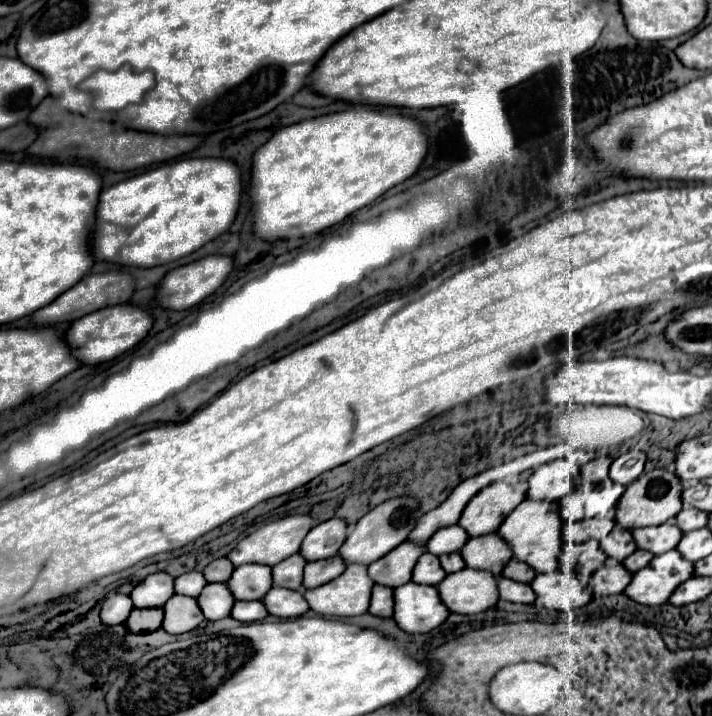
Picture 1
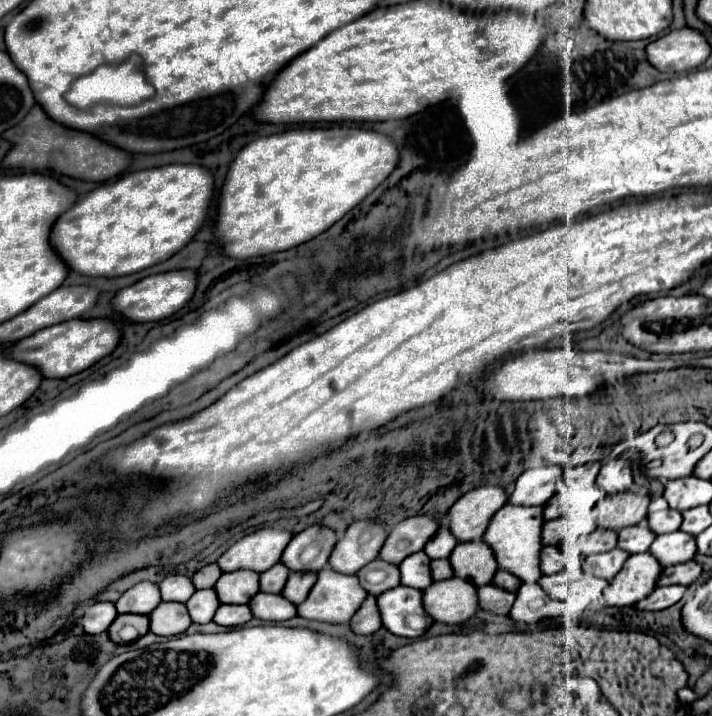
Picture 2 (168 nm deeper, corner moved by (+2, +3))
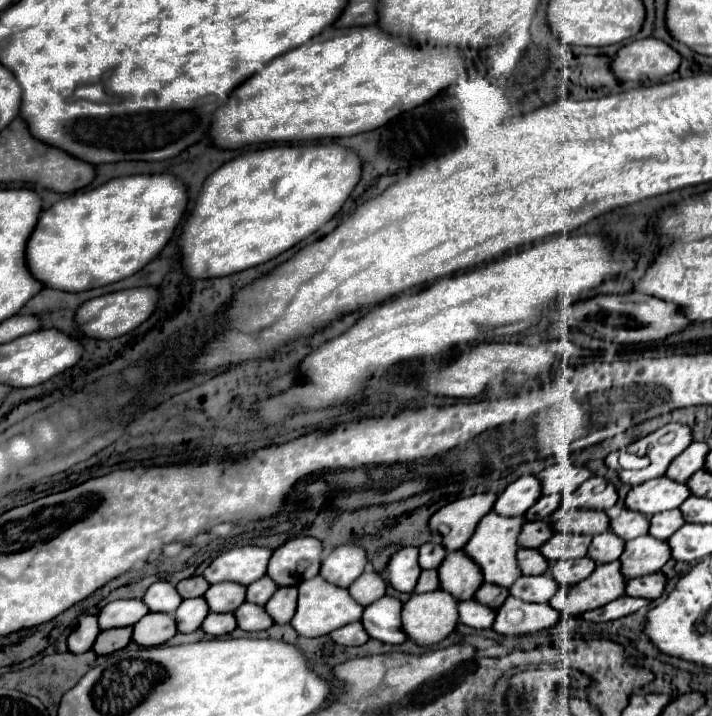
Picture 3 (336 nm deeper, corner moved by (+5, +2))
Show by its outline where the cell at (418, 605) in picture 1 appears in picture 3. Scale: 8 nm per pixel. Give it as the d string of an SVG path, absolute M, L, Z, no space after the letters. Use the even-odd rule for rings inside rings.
M384 596L366 606L362 624L370 638L388 644L402 644L406 640L406 634L402 632L402 602L398 598Z

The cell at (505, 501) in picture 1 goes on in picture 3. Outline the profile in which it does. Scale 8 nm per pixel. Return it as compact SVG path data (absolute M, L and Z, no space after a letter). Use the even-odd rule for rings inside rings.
M484 492L484 494L474 494L474 496L454 500L444 508L440 508L430 518L430 528L434 532L438 530L440 524L443 524L444 548L448 552L462 550L468 538L474 534L478 522L492 510L494 502L496 502L494 492Z

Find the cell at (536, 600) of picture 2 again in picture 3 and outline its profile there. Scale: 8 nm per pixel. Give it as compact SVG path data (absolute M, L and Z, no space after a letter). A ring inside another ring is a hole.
M506 598L502 608L496 614L494 630L506 636L528 634L554 626L560 620L560 612L550 604L530 604L520 598Z

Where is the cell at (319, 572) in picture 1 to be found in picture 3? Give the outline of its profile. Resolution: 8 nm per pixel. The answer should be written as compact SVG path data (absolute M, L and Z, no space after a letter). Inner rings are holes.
M282 586L274 592L270 602L266 602L266 610L274 618L276 624L286 624L292 620L296 612L296 600L298 600L298 588Z

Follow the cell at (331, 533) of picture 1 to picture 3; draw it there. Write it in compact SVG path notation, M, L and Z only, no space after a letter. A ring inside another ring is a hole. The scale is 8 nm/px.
M298 536L282 544L274 550L270 564L268 564L268 576L274 578L278 586L296 586L306 578L314 578L320 572L320 554L322 554L322 542L312 536ZM306 560L308 568L298 568L298 564Z

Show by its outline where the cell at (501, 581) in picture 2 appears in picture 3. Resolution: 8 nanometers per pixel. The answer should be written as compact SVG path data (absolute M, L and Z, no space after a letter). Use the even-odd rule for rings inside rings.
M484 582L484 584L478 588L478 592L476 592L474 598L478 598L478 602L486 602L490 608L500 608L502 602L508 598L508 594L510 594L508 588L502 588L502 586Z

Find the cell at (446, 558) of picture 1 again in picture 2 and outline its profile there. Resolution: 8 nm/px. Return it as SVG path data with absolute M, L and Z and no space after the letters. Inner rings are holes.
M435 559L435 561L431 561L429 567L431 567L433 581L443 581L443 579L453 577L453 569L449 565L449 559Z

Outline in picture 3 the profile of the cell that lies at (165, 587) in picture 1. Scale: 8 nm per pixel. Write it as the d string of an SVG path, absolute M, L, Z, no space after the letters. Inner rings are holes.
M140 598L114 600L114 602L106 604L98 614L100 630L118 628L118 626L134 626L148 612L150 612L150 608Z

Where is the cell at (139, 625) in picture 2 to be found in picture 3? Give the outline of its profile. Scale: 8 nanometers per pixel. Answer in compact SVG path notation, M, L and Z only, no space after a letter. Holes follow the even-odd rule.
M130 626L102 630L100 636L96 638L92 650L96 650L96 654L112 654L112 652L128 646L130 640L132 640L132 628Z

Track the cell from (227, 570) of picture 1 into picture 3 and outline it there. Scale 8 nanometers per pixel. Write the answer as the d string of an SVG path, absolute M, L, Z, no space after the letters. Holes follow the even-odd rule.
M192 576L192 578L186 578L186 580L182 580L182 582L176 584L176 590L182 594L182 598L204 596L208 588L210 588L210 584L206 582L204 576Z

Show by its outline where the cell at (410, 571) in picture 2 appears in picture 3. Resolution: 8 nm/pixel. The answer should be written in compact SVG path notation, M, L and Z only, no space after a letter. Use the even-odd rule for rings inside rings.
M406 546L394 554L392 562L388 562L388 582L390 582L390 568L392 568L392 586L398 592L414 594L416 582L420 578L420 564L418 564L418 548Z

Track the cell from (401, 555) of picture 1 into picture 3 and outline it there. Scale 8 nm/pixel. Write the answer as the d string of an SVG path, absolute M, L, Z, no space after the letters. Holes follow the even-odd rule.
M364 572L356 582L352 582L348 592L358 604L368 606L386 594L386 580L376 572Z

